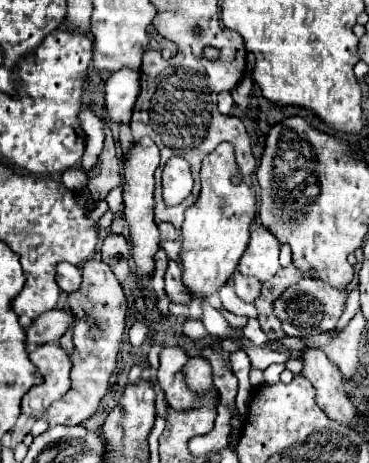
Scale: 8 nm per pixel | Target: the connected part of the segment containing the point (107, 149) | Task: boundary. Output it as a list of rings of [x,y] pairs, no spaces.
[[[105,128],[105,140],[103,143],[103,151],[99,155],[99,173],[95,177],[89,179],[89,193],[95,201],[105,199],[105,195],[113,189],[119,187],[123,183],[121,177],[121,161],[117,159],[117,145],[113,139],[112,132],[109,128]]]

